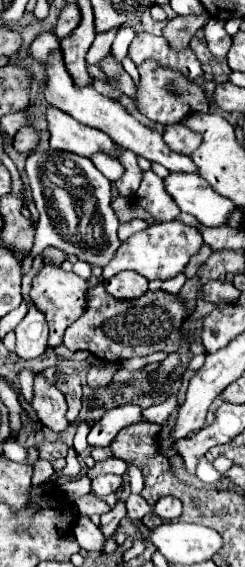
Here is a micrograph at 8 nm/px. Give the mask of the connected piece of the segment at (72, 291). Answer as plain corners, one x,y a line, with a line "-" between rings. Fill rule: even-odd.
42,262
40,272
34,276
30,297
33,304
36,304
46,314
46,320
48,320
48,326
50,326
50,346
60,344
62,332
84,312
84,294
86,294
86,290
88,290
88,286
86,286
84,278
76,276
74,272
62,270
62,266

